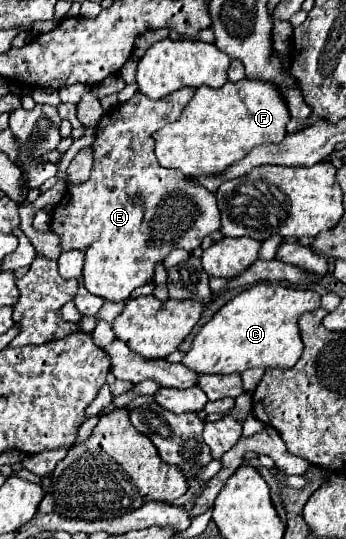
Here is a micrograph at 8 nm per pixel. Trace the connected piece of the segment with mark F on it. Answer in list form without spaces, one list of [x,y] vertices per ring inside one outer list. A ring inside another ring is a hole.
[[[240,80],[240,82],[226,82],[222,88],[196,88],[194,96],[182,110],[180,118],[152,134],[156,142],[156,158],[160,166],[180,170],[182,174],[220,174],[230,164],[242,160],[254,146],[264,142],[280,142],[286,136],[286,122],[288,110],[284,108],[284,98],[276,94],[276,86],[262,82],[262,80]]]

